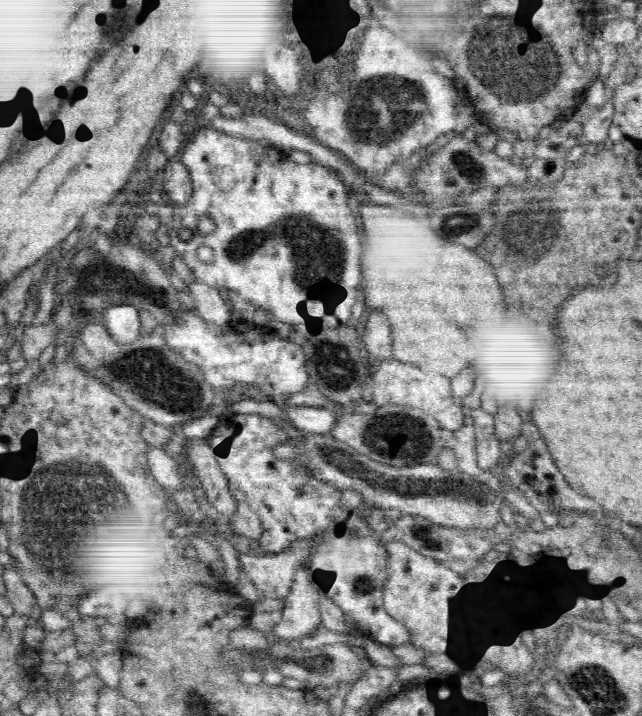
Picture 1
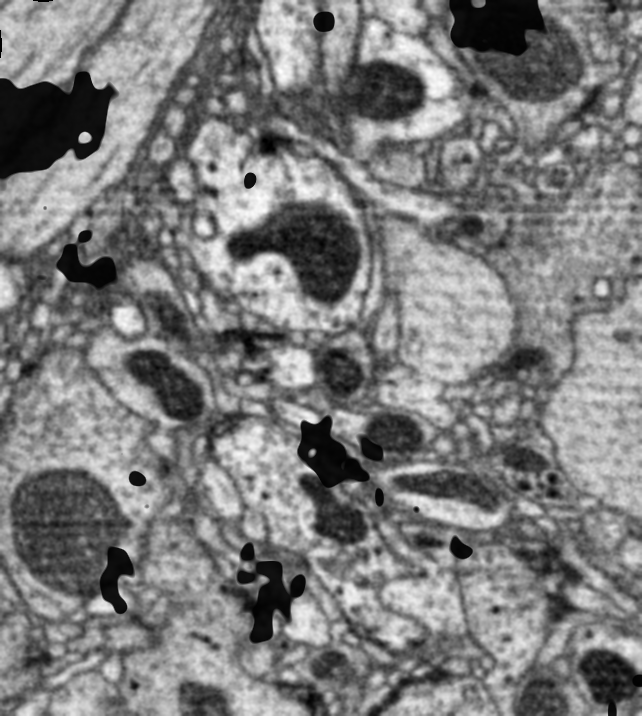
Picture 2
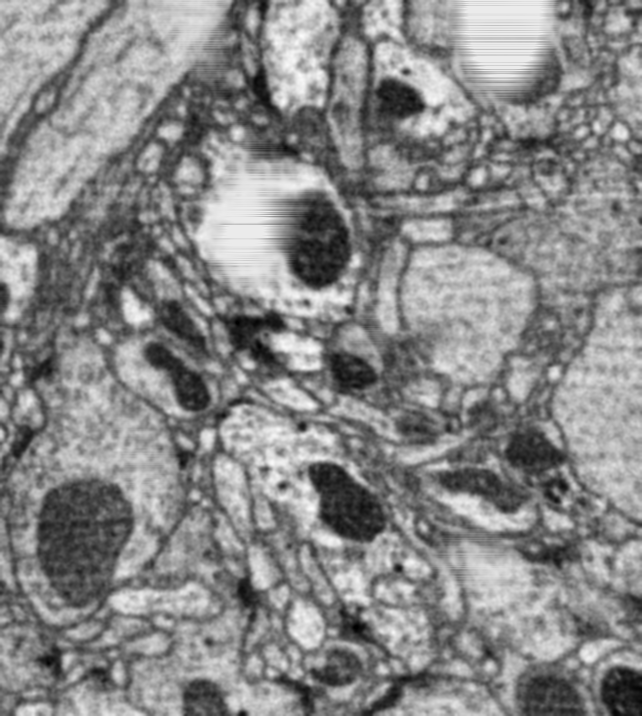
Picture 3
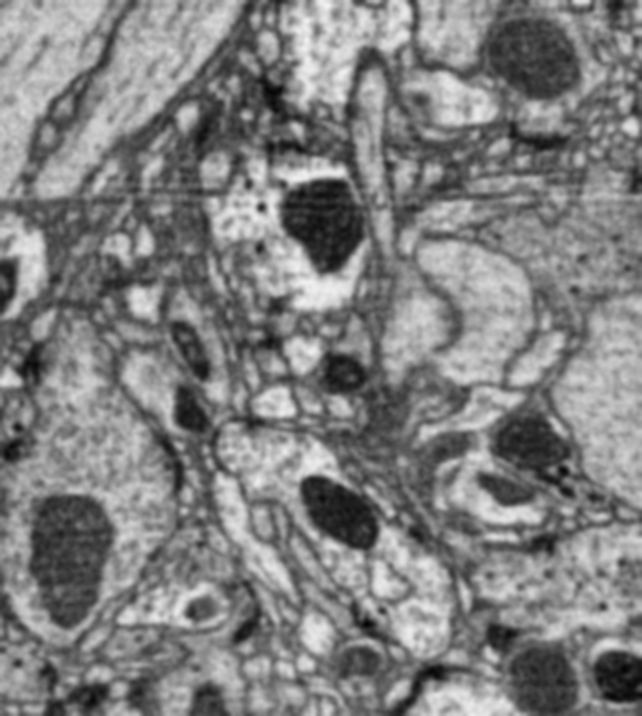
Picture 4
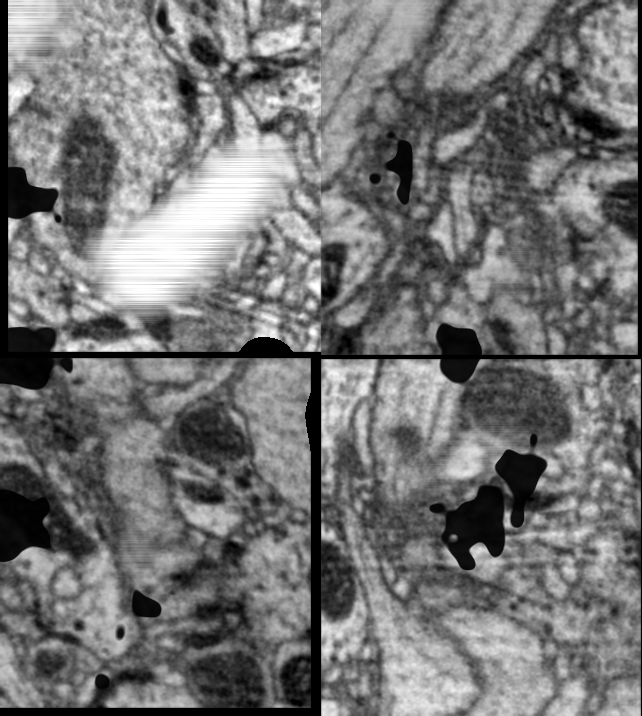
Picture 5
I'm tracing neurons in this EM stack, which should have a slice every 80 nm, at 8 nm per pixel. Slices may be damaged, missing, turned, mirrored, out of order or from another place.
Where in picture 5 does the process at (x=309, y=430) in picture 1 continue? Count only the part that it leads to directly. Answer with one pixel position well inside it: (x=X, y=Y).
(x=268, y=42)

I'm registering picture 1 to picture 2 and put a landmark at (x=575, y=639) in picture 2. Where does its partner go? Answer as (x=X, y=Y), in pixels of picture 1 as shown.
(x=574, y=651)

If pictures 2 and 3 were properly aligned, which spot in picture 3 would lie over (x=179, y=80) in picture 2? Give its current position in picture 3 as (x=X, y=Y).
(x=178, y=86)

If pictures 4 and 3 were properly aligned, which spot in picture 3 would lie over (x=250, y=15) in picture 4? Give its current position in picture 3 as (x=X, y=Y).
(x=233, y=19)

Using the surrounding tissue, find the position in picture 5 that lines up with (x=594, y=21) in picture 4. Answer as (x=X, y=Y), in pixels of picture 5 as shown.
(x=583, y=371)

